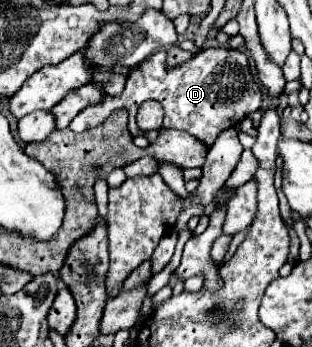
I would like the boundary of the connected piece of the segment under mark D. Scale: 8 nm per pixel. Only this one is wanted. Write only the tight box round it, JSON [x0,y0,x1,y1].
[70,48,262,146]

